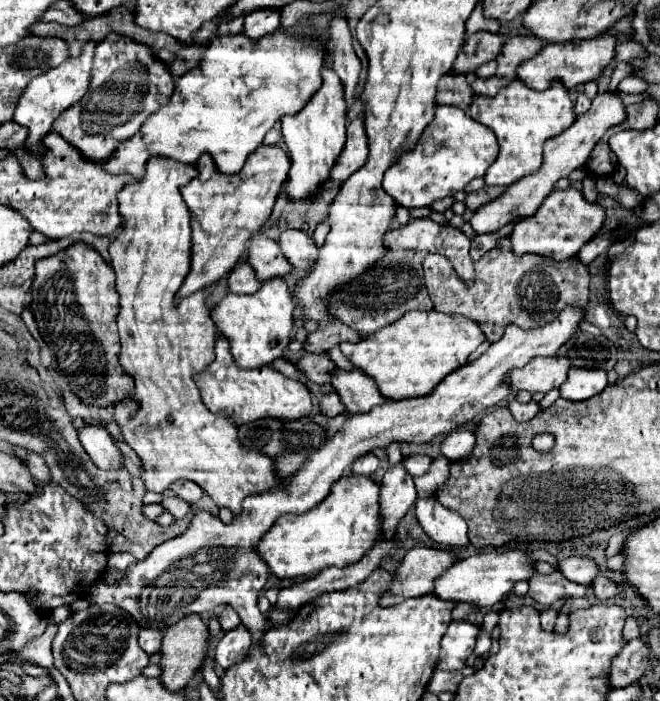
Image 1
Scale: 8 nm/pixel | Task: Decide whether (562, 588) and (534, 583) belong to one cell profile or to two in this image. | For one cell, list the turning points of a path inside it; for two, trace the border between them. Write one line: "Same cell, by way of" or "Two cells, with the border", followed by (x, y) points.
Same cell, by way of (548, 588)

